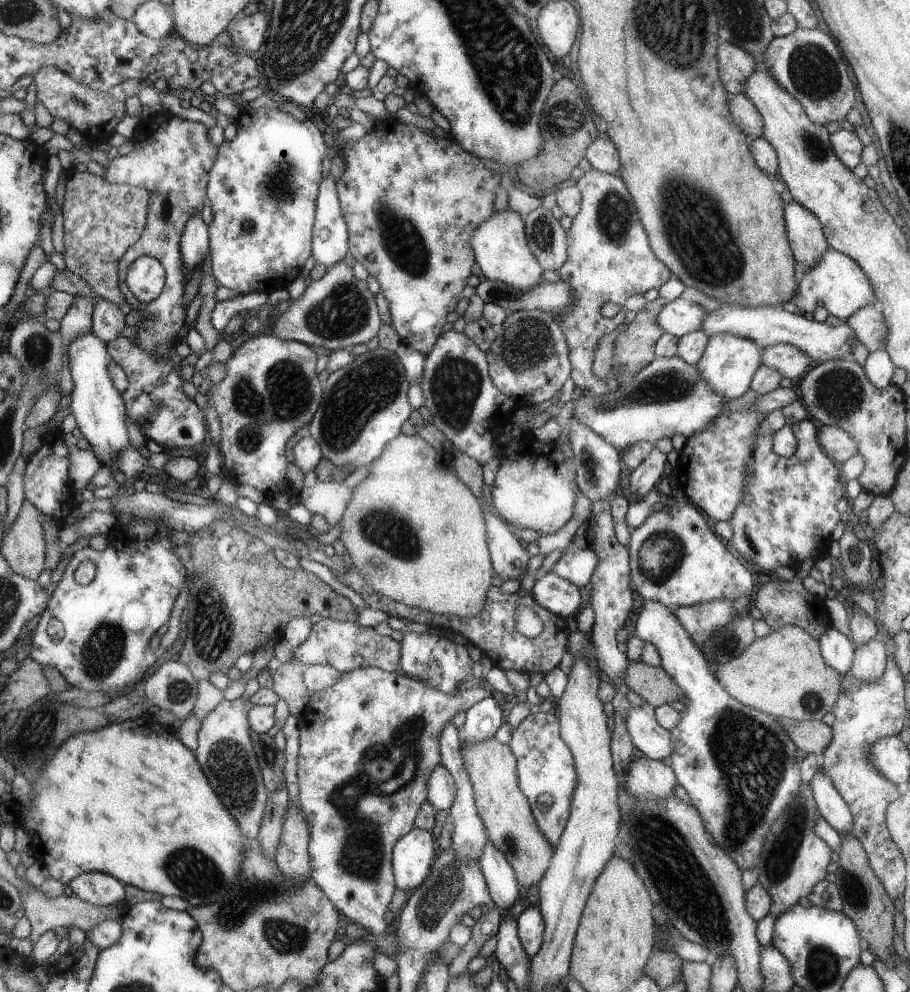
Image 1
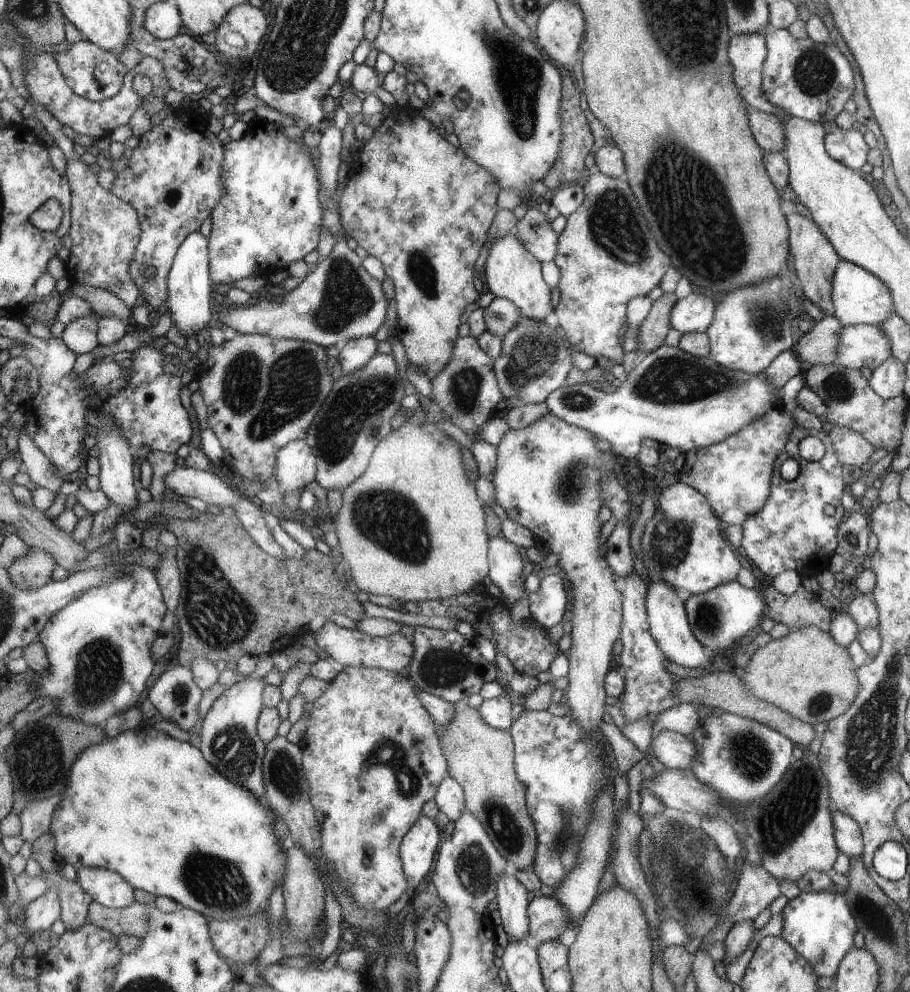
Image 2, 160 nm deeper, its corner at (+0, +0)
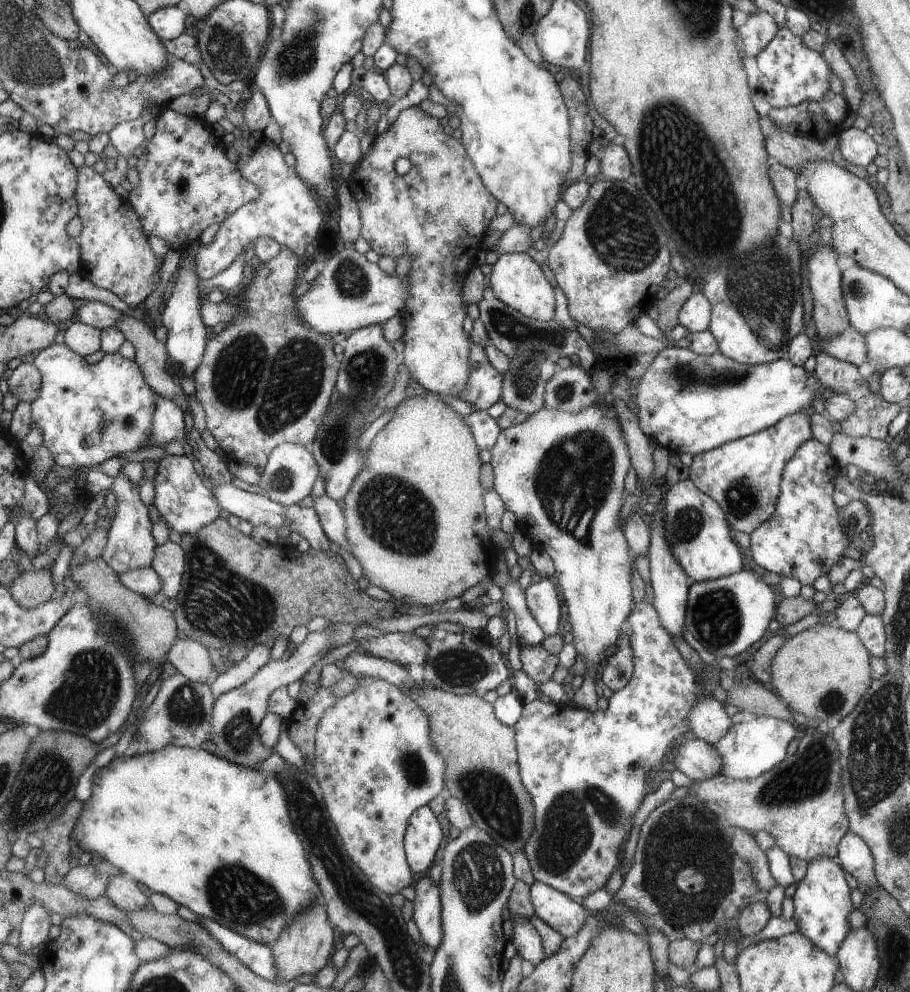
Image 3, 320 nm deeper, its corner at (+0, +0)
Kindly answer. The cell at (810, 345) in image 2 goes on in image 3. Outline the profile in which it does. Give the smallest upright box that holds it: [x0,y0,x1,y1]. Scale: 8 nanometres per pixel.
[821,326,866,367]

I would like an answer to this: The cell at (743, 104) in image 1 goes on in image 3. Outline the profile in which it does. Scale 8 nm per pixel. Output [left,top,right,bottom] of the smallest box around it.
[766,124,835,172]

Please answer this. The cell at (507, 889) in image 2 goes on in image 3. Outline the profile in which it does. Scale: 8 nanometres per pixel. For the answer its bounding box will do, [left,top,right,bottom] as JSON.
[509,918,546,966]

